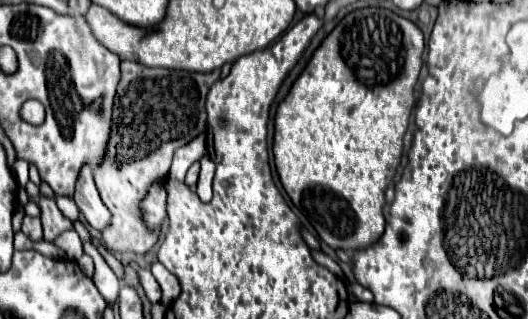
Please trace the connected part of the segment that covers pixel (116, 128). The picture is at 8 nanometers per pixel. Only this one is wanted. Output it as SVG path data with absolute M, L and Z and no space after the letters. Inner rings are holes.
M129 60L121 62L121 82L115 94L109 142L101 162L93 168L101 200L111 212L111 226L103 230L103 240L109 250L145 254L155 246L161 228L147 230L141 202L153 184L167 180L175 150L205 132L205 98L217 80L219 70L195 74L169 68L147 68Z

